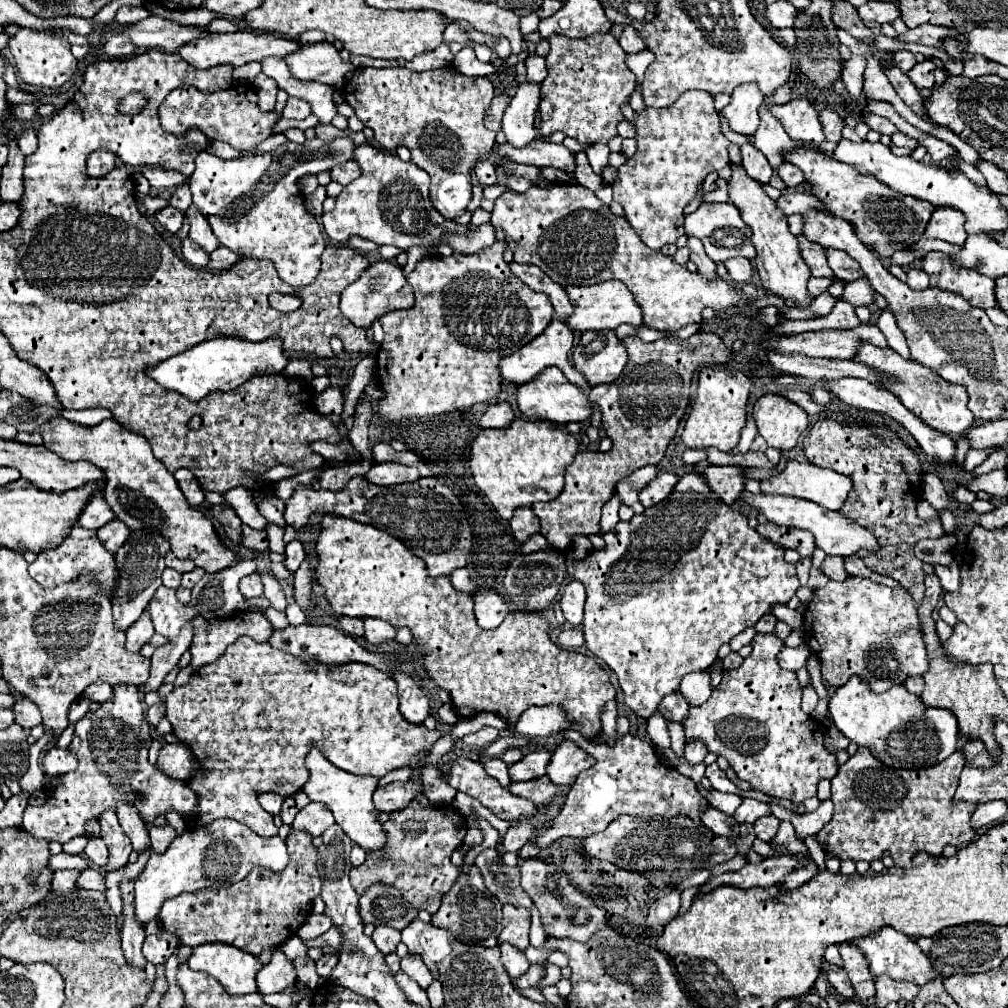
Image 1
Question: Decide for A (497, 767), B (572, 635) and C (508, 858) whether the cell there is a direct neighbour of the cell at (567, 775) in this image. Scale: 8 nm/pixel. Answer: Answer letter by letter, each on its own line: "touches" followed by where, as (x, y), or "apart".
A: apart
B: apart
C: apart

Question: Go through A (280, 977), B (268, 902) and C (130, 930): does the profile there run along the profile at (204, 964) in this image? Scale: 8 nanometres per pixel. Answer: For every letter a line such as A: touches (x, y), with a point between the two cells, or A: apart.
A: touches (255, 978)
B: touches (230, 945)
C: apart

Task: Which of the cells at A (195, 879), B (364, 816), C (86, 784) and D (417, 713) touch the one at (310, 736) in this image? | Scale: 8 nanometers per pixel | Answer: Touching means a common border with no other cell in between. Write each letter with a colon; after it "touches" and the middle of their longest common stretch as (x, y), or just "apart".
A: touches (240, 823)
B: touches (330, 763)
C: touches (197, 803)
D: touches (398, 704)

